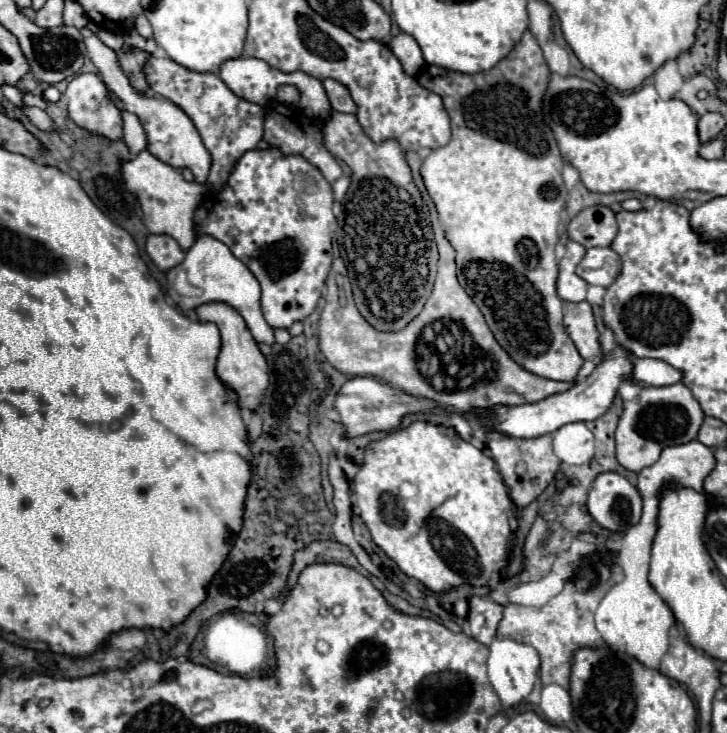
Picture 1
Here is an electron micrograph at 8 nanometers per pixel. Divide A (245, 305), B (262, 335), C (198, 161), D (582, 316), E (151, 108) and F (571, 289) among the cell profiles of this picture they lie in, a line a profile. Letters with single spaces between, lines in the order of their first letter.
A B
C E
D
F

